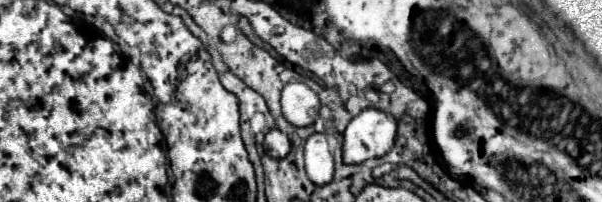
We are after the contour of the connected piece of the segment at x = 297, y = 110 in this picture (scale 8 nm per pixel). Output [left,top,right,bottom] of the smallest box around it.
[281,81,321,127]

